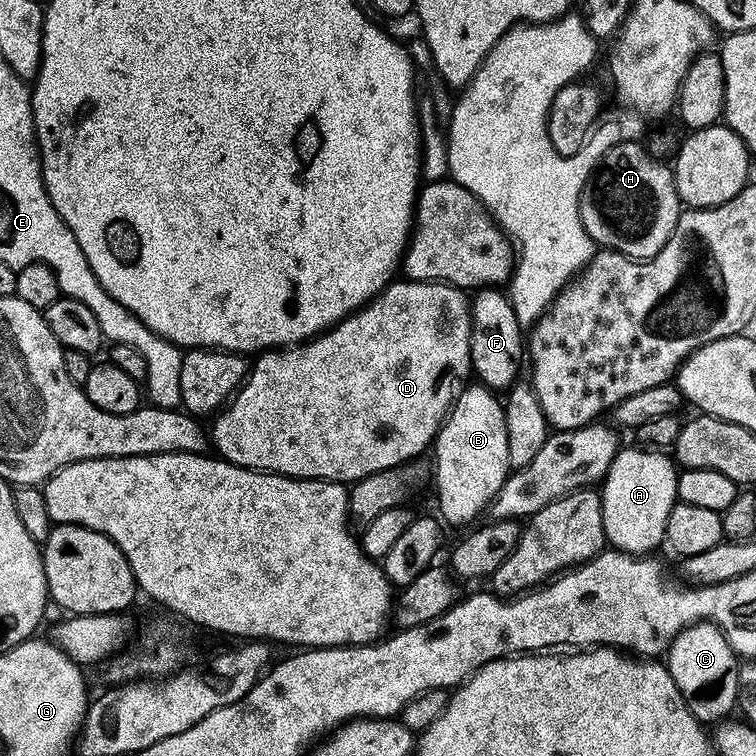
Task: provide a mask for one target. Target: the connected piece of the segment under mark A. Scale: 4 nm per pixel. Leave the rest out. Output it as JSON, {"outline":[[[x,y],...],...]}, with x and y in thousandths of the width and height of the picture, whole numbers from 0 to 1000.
{"outline":[[[821,591],[796,636],[799,708],[811,726],[837,733],[862,733],[872,720],[880,718],[881,685],[886,685],[886,675],[897,665],[897,619],[890,604],[877,597],[835,591]]]}

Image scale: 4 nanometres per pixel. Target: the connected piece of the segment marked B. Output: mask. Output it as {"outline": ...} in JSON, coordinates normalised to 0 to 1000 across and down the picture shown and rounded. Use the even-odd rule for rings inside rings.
{"outline":[[[634,505],[620,507],[587,552],[574,583],[574,598],[575,593],[574,635],[577,630],[577,656],[582,660],[581,681],[586,692],[623,694],[634,689],[635,676],[649,668],[675,628],[663,525]]]}

